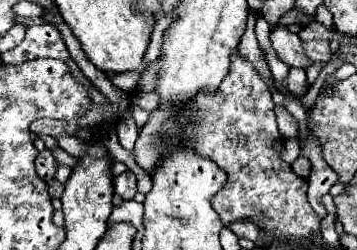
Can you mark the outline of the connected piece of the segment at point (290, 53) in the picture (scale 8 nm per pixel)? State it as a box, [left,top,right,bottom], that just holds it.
[271,27,313,69]

